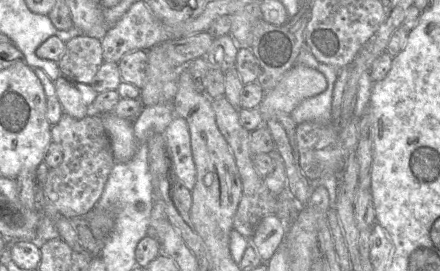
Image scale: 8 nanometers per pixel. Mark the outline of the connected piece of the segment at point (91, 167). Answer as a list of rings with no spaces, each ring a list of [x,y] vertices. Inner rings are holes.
[[[63,113],[60,120],[51,126],[51,141],[61,147],[63,157],[58,167],[49,169],[43,186],[42,210],[46,216],[85,218],[96,208],[115,164],[100,115],[87,114],[82,119],[75,119]]]

